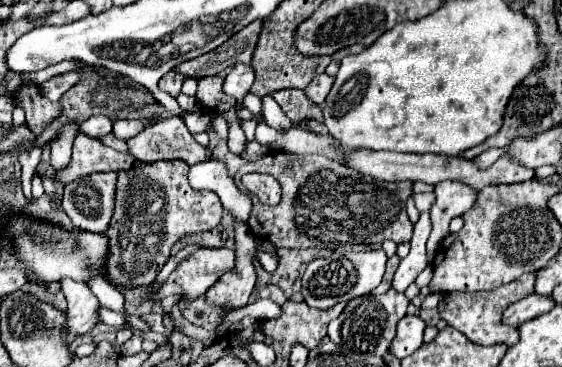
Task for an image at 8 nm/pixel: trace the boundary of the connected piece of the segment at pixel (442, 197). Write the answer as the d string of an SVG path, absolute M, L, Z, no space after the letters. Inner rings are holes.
M444 180L444 182L436 184L434 194L436 194L436 202L430 208L432 232L430 232L430 238L426 244L430 260L434 258L436 246L446 236L446 228L448 228L450 220L454 216L462 216L464 212L468 212L476 204L476 198L478 198L478 194L476 194L476 190L472 190L472 186L454 182L454 180Z

